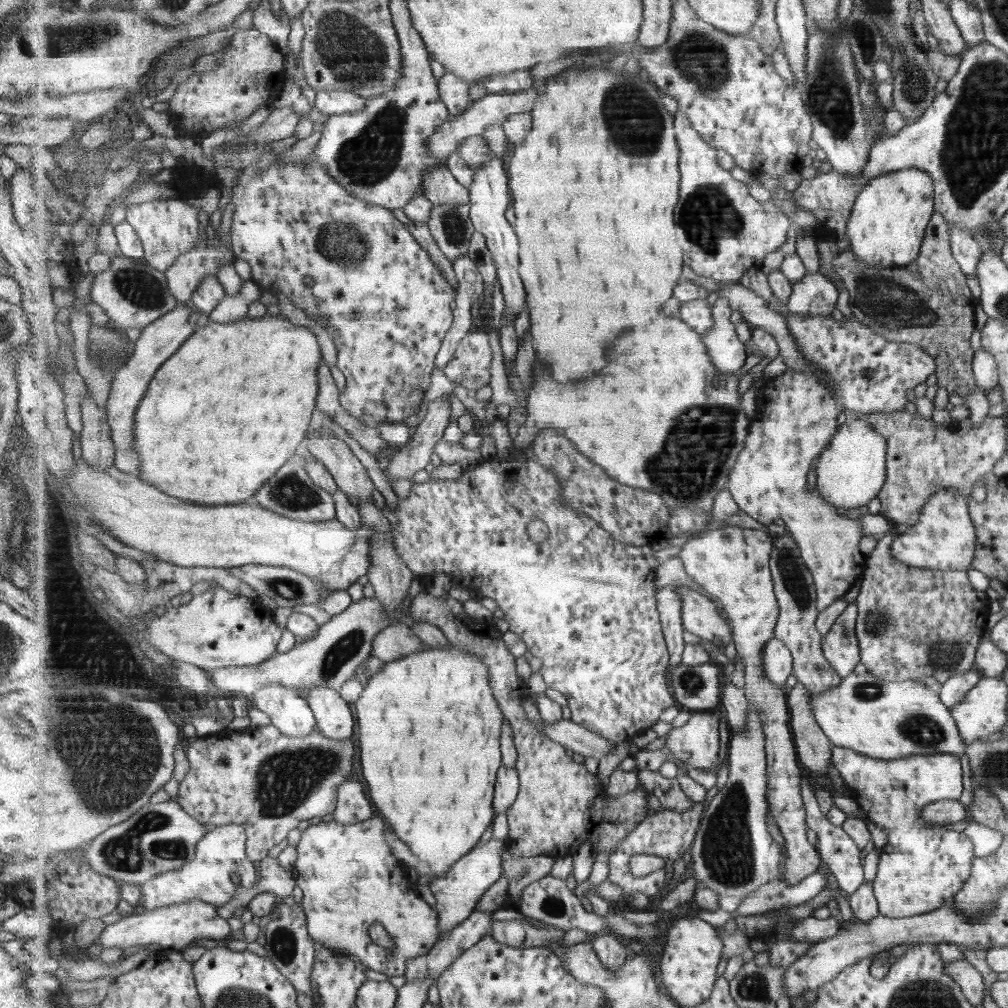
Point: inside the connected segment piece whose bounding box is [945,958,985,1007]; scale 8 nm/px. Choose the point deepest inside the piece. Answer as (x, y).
(963, 973)

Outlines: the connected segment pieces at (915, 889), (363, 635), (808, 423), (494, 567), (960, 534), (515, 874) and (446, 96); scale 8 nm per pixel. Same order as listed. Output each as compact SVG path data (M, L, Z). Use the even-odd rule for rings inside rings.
M833 746L832 749L832 764L836 767L840 776L843 778L845 786L852 791L852 797L855 802L859 804L860 809L866 813L867 818L869 818L871 822L889 831L889 833L887 833L887 842L882 848L880 848L881 853L876 867L876 874L871 882L873 884L873 890L875 890L877 895L879 914L887 918L901 918L930 913L932 910L943 906L947 900L953 897L954 894L962 888L963 884L966 882L966 878L970 876L971 858L973 858L973 852L971 852L971 841L962 832L947 829L933 829L933 827L930 826L936 826L937 823L925 822L918 814L923 806L931 802L935 802L937 800L957 800L959 798L959 794L961 794L962 789L961 780L963 780L961 777L963 772L959 766L959 758L955 755L939 753L936 755L914 755L898 759L879 760L865 756L856 750L851 750L850 748L843 748L842 746Z
M363 598L321 626L317 636L299 642L285 654L275 654L261 666L231 665L206 672L211 682L218 686L221 695L225 696L240 694L251 699L261 688L276 682L306 696L316 686L327 686L340 691L345 682L353 678L359 666L371 657L374 638L389 626L391 620L385 614L379 598Z
M789 368L785 374L770 377L756 396L756 415L752 418L747 446L743 454L739 454L739 462L734 464L730 472L728 489L740 508L750 517L763 525L773 524L775 518L780 518L787 524L787 530L799 542L803 560L814 574L814 584L818 592L818 610L823 612L833 602L842 599L862 576L867 568L868 556L865 558L859 542L864 536L859 519L843 516L835 505L826 501L815 488L809 488L809 475L815 459L830 445L834 434L841 425L837 424L837 416L843 409L839 400L831 390L819 382L817 375L805 374Z
M517 450L507 457L489 458L475 468L466 468L459 481L453 479L429 480L424 483L413 484L411 494L407 498L398 497L399 506L393 510L386 503L384 513L389 518L393 527L394 541L400 557L407 563L415 576L424 578L431 574L443 572L451 575L452 583L462 586L473 586L481 592L483 597L489 598L504 613L504 620L509 624L509 631L515 632L523 638L527 644L527 650L535 658L542 661L539 672L547 684L548 692L553 695L564 695L571 710L571 720L580 726L590 729L595 734L612 740L619 745L625 741L630 741L644 731L657 725L661 714L671 708L679 706L679 702L674 697L668 671L670 667L669 659L671 654L664 634L662 620L658 610L658 590L655 586L655 572L659 566L659 560L653 557L655 546L633 546L617 541L608 530L605 530L596 520L588 514L579 512L564 503L562 498L562 486L559 477L550 468L545 468L539 464L532 456L532 451ZM532 520L543 520L549 527L550 533L547 540L535 542L527 532L528 524Z
M954 488L938 490L934 496L929 497L918 521L911 527L901 528L890 543L890 554L899 562L915 568L932 568L933 570L962 570L966 572L974 558L976 549L977 534L970 521L967 501Z
M506 845L502 852L505 873L510 879L509 896L514 901L521 900L523 891L532 882L537 882L550 874L555 859L550 856L525 858L517 856Z
M446 71L438 79L438 87L441 98L446 103L447 110L450 111L450 116L461 116L472 106L472 94L469 94L469 88L472 88L472 85L458 74Z

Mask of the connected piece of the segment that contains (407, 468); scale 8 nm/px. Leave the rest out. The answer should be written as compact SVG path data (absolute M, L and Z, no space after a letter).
M448 395L429 404L426 417L419 422L414 435L404 447L396 448L385 469L392 478L409 478L427 468L435 447L445 434L451 420Z

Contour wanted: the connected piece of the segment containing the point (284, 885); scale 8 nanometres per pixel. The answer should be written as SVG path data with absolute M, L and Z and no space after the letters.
M268 856L259 862L259 882L255 888L249 892L253 896L264 892L274 892L280 899L287 898L295 890L296 880L294 872L285 870L277 859Z

